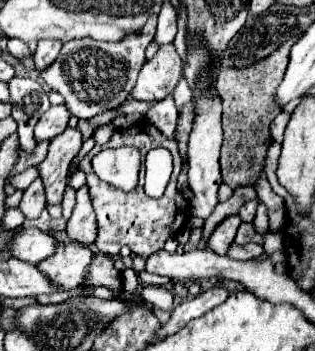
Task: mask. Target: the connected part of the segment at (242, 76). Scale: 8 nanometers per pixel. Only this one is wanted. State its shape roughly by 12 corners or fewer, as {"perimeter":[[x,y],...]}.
{"perimeter":[[298,36],[246,68],[222,68],[222,180],[256,182]]}

